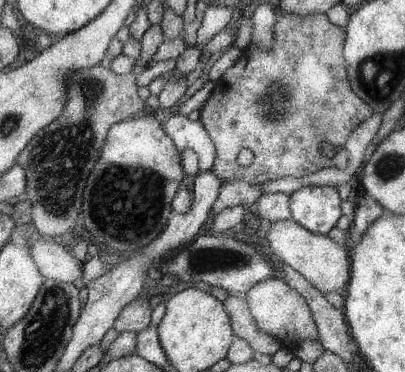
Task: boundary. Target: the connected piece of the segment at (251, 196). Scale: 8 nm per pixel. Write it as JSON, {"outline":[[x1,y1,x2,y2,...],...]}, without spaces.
{"outline":[[227,181,218,191,217,199,210,207,211,214,237,206,247,207,260,198,260,186,248,184,246,181]]}

